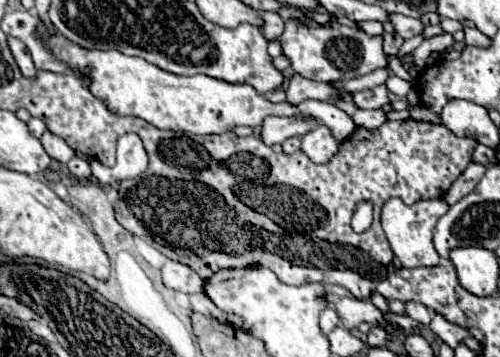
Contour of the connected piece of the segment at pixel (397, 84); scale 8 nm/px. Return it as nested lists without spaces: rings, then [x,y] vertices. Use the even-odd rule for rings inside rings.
[[[391,74],[391,76],[387,78],[387,82],[385,82],[385,88],[387,88],[389,92],[393,92],[393,94],[397,94],[397,96],[401,96],[401,98],[405,98],[405,96],[407,96],[407,92],[411,90],[411,84]]]

